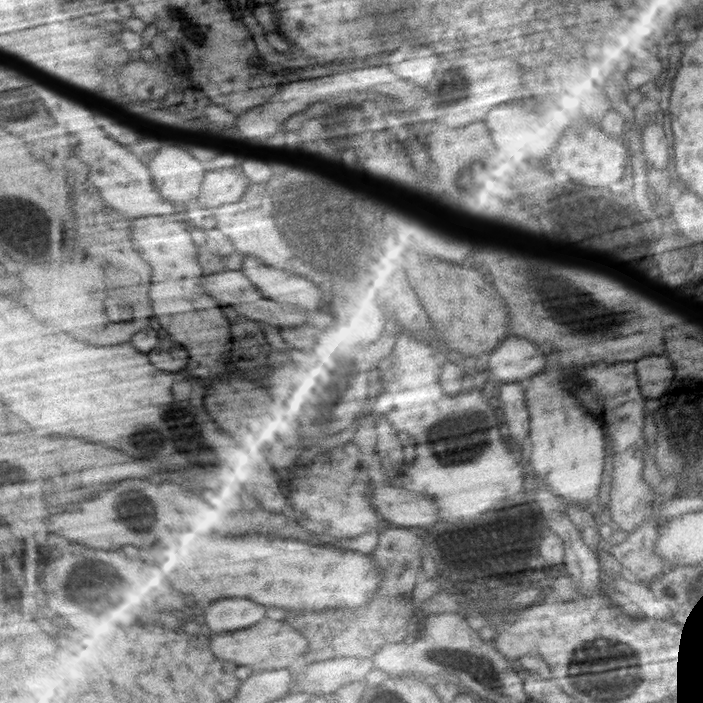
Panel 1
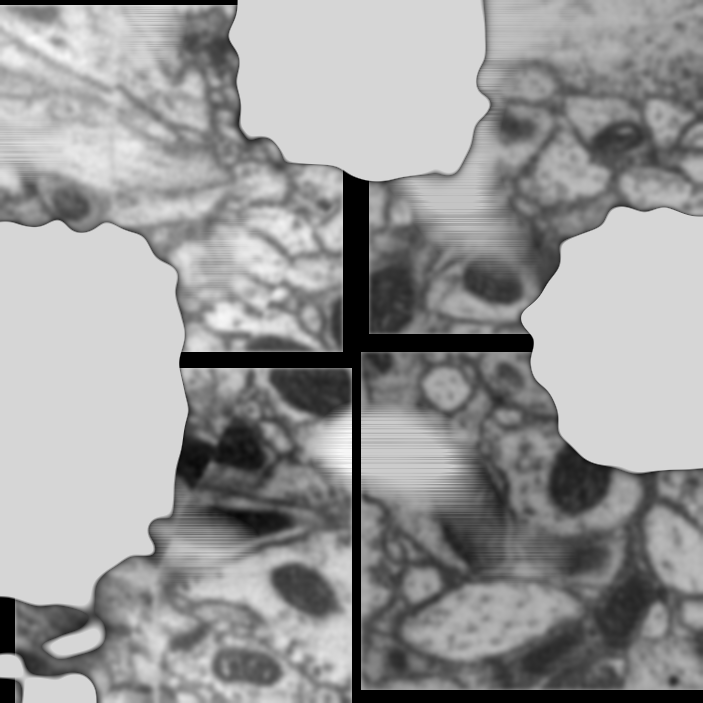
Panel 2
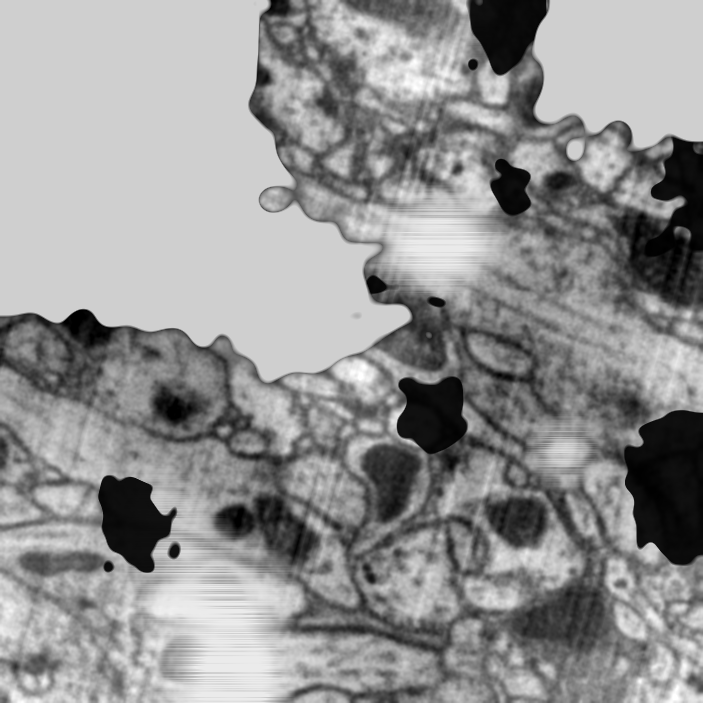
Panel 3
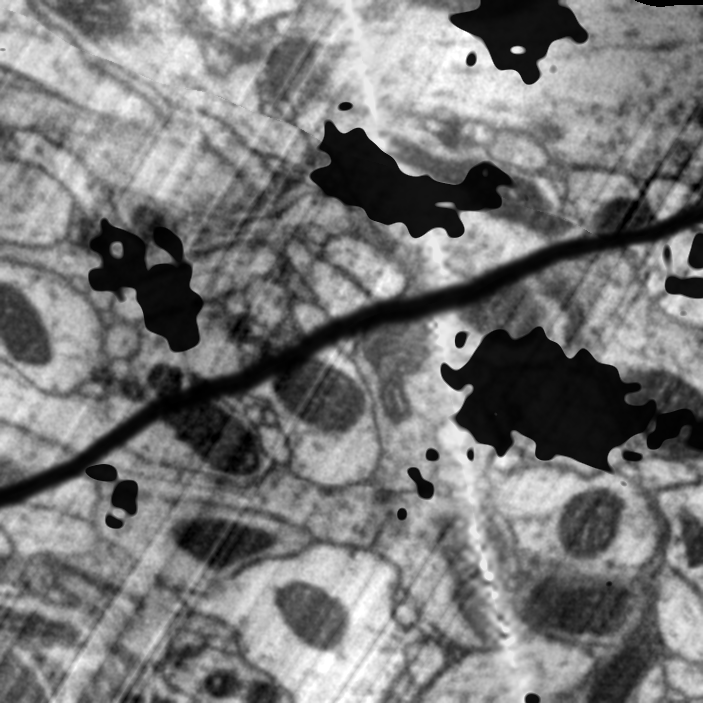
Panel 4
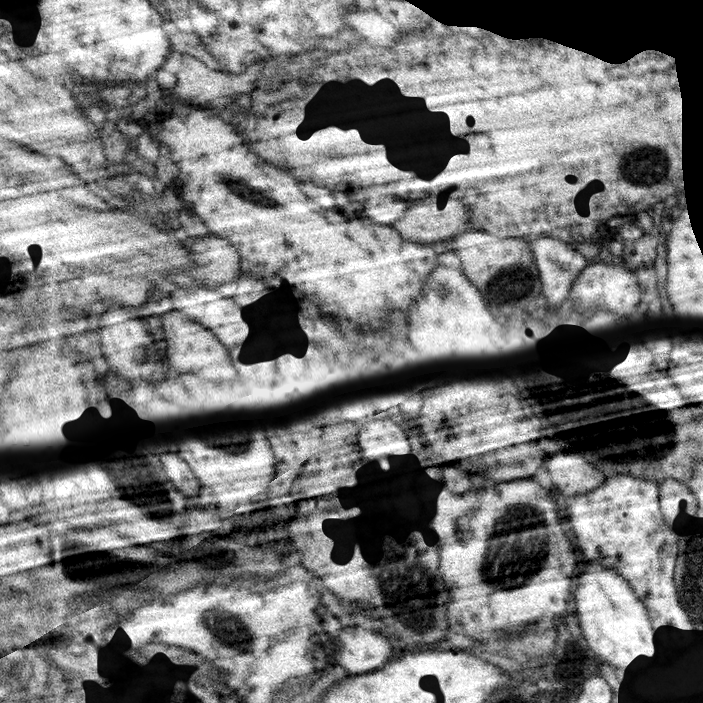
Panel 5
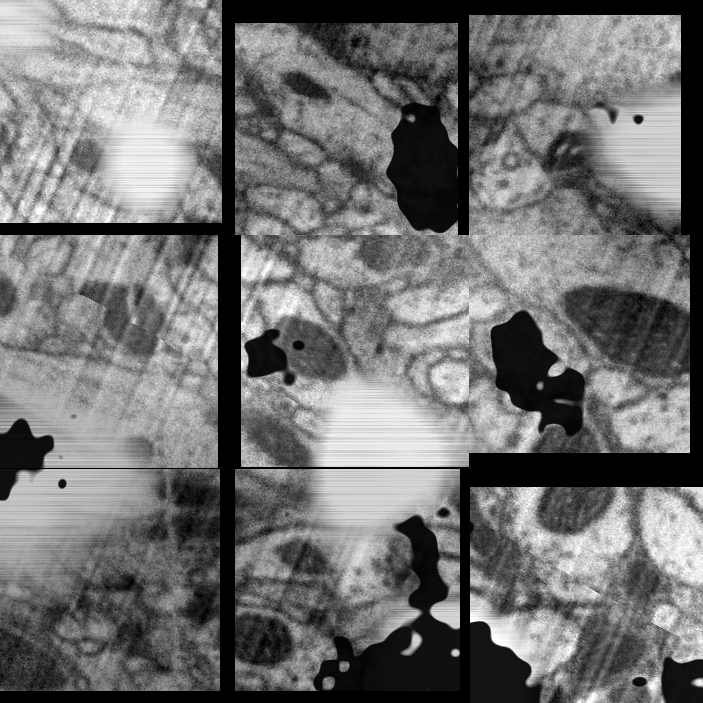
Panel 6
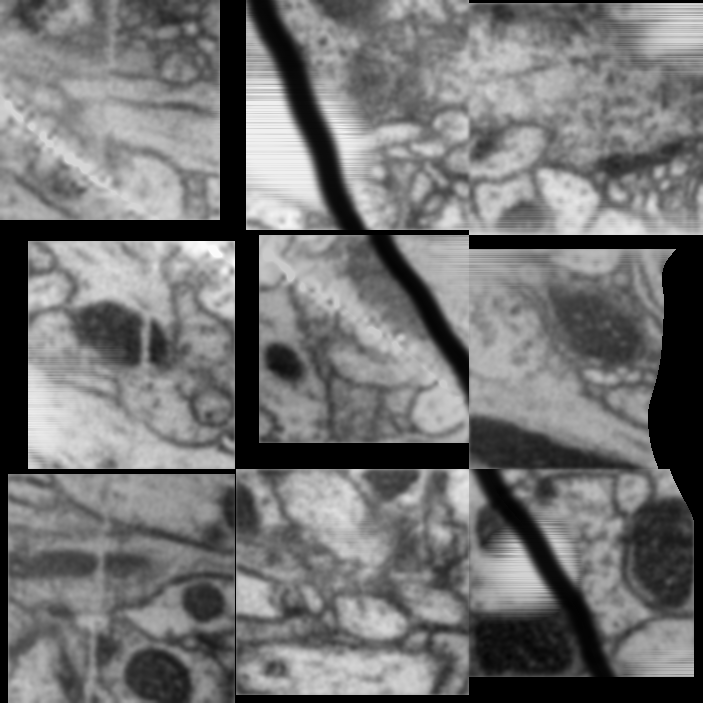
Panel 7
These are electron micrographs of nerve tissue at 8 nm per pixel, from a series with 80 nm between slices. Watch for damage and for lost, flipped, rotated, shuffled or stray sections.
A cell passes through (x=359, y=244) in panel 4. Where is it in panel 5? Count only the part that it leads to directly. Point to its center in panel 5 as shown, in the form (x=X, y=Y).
(x=233, y=326)

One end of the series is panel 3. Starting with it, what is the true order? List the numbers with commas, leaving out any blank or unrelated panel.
3, 1, 7, 6, 5, 2, 4

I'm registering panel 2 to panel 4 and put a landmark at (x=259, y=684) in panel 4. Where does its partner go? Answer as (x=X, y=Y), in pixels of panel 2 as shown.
(x=265, y=664)

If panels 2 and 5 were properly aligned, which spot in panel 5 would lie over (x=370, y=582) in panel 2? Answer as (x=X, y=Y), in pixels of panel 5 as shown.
(x=310, y=657)

